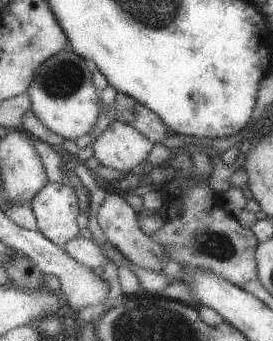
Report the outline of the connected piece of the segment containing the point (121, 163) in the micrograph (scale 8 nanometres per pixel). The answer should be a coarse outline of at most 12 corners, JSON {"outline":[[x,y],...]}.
{"outline":[[120,120],[95,143],[101,165],[128,174],[155,143]]}

